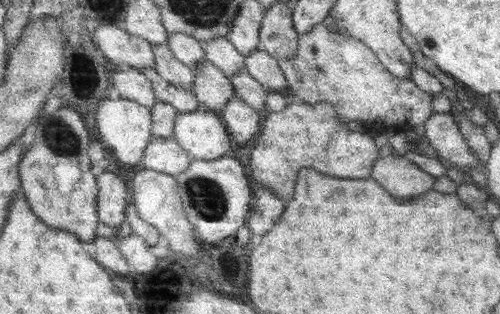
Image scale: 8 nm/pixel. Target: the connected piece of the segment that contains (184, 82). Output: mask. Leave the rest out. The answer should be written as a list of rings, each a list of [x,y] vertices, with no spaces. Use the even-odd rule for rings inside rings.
[[[153,44],[156,53],[158,72],[166,77],[172,84],[178,88],[185,88],[192,91],[192,84],[195,80],[193,69],[186,66],[172,50],[170,44]]]

